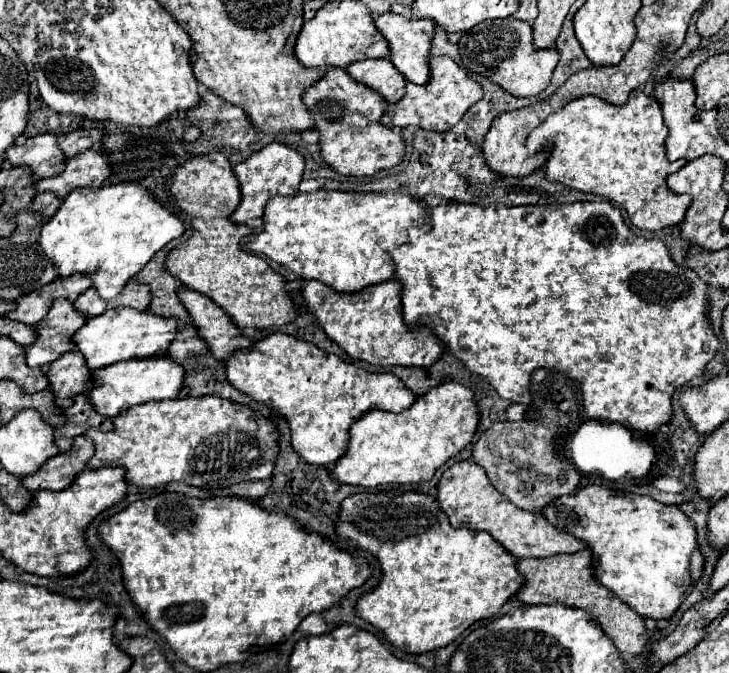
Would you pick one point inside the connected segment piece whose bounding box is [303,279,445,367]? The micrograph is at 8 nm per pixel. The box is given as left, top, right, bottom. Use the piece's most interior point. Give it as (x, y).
(368, 324)

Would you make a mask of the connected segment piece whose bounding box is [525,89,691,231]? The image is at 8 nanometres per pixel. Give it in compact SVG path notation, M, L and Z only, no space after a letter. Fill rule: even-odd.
M635 89L625 105L611 105L591 95L569 101L531 131L525 147L529 153L537 153L553 145L547 161L547 179L583 193L601 195L623 207L641 231L659 231L683 223L691 205L691 195L675 195L667 187L667 175L687 165L687 161L667 159L667 135L659 101Z

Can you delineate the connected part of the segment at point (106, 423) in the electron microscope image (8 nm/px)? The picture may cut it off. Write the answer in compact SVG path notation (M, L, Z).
M77 395L75 397L75 405L71 405L65 411L65 417L69 419L63 427L55 429L55 443L59 445L61 451L69 451L73 445L73 439L77 435L83 435L89 427L99 427L101 431L109 431L113 427L113 421L105 415L99 415L87 395Z

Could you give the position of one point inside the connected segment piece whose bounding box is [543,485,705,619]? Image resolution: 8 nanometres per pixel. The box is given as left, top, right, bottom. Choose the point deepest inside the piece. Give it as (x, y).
(644, 551)

